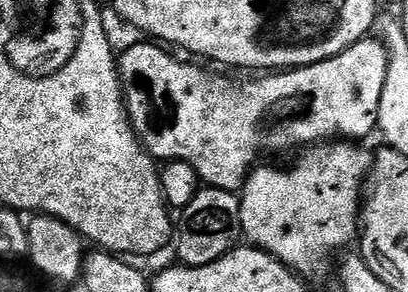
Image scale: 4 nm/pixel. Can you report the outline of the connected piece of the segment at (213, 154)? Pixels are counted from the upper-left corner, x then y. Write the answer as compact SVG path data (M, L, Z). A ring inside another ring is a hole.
M374 36L364 37L353 43L353 47L321 63L259 75L256 81L247 81L244 85L215 73L206 73L195 65L186 65L170 57L166 48L155 45L135 45L118 54L119 83L127 119L135 129L139 144L156 162L189 163L204 186L238 194L248 173L258 162L255 160L266 153L287 153L290 149L302 150L332 139L359 139L355 137L367 137L376 132L376 114L387 78L387 49Z

